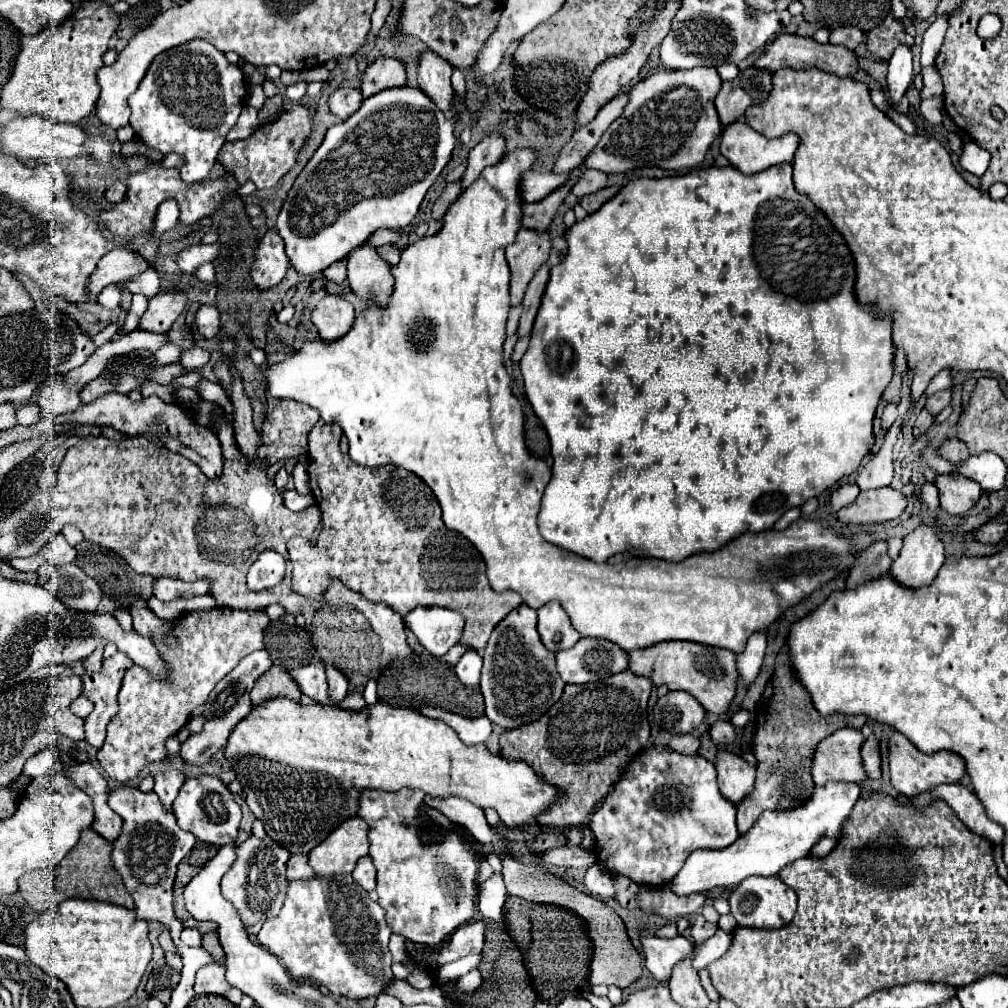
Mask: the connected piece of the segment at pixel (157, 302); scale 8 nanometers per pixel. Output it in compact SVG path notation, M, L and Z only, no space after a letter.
M181 292L167 294L167 296L155 296L149 300L147 310L139 318L139 324L135 330L143 332L155 332L155 334L165 334L177 320L177 316L187 308L187 298Z

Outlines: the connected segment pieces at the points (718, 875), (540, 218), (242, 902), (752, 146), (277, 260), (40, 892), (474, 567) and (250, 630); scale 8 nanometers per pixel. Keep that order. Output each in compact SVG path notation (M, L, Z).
M829 782L823 788L815 788L813 794L809 796L809 800L803 806L797 806L793 810L783 810L783 812L765 810L757 818L757 822L745 834L741 834L737 838L737 842L733 842L731 846L721 848L721 850L697 850L697 852L693 852L687 858L685 866L679 870L679 874L671 880L671 886L667 884L667 888L671 888L677 896L689 896L689 894L699 894L699 892L713 890L713 888L733 888L739 882L743 882L745 878L749 878L749 876L775 876L785 866L793 864L795 860L807 858L809 852L811 852L811 848L823 836L839 840L841 834L843 834L845 822L847 822L847 818L849 818L849 814L853 810L855 802L859 800L859 794L861 794L861 788L855 782Z
M581 162L577 168L573 168L569 172L569 180L563 186L559 186L551 194L547 194L541 202L529 202L529 204L525 204L525 210L523 210L523 226L529 228L529 230L545 232L551 226L557 208L563 204L565 196L571 192L571 186L579 180L579 176L581 176L583 170L585 170L585 166Z
M249 836L239 848L237 858L233 866L225 872L221 878L221 890L223 896L235 906L235 910L241 914L241 922L245 922L245 928L271 918L281 910L285 902L285 890L289 886L285 878L285 862L289 860L289 852L281 848L273 838L255 838Z
M733 122L733 124L725 126L723 132L721 132L719 152L739 172L743 172L743 174L757 174L761 170L767 170L769 166L777 166L777 164L791 162L793 160L793 154L797 150L797 144L799 144L799 138L795 134L787 134L783 138L769 140L769 138L761 136L759 132L755 132L751 126L747 126L745 122Z
M267 232L257 248L257 258L251 270L251 280L259 288L273 288L279 284L287 272L289 258L285 254L283 238L277 232Z
M83 830L77 846L61 860L59 866L47 870L33 870L19 878L19 892L29 904L29 908L37 914L55 910L63 900L69 898L89 898L89 900L103 900L109 904L133 908L133 898L125 890L121 876L111 866L111 844L101 838L97 832Z
M319 420L307 436L309 488L323 514L323 528L317 538L317 546L309 546L309 542L301 538L291 538L287 542L289 558L293 564L293 590L309 598L321 598L327 582L331 578L339 578L347 588L363 594L373 602L389 604L401 616L405 616L415 606L451 608L465 616L465 630L459 644L471 650L483 650L491 630L505 618L505 614L509 614L509 610L523 602L521 596L513 590L505 590L501 594L491 590L481 554L461 534L445 532L439 502L421 478L411 474L409 482L403 482L401 492L399 476L395 476L393 470L361 468L349 456L343 456L339 450L341 434L343 432L337 424L325 424Z
M211 608L199 612L187 612L173 620L179 646L167 648L157 644L159 654L169 666L171 682L157 682L141 666L127 670L123 686L119 690L119 714L107 726L107 740L97 754L97 760L105 772L119 782L137 778L149 762L167 760L163 742L175 736L189 720L195 706L205 704L219 680L223 680L243 656L263 648L263 630L269 618L263 610L243 612L233 608Z

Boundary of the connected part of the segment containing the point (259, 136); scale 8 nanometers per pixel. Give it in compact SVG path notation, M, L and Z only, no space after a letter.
M295 106L293 110L283 112L271 124L265 124L259 130L255 130L249 138L239 140L239 142L225 142L225 146L219 154L219 160L223 162L223 166L227 170L235 172L235 178L239 184L243 184L245 180L253 180L253 184L259 190L273 188L295 164L297 152L309 138L311 128L313 128L313 122L309 118L307 108Z

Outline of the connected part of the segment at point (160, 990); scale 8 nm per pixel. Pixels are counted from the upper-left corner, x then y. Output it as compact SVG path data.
M163 966L163 968L157 968L149 974L149 980L147 980L147 986L145 986L145 992L157 1000L161 1000L163 1004L169 1004L171 1000L171 992L175 990L179 982L179 974L169 968L169 966Z

